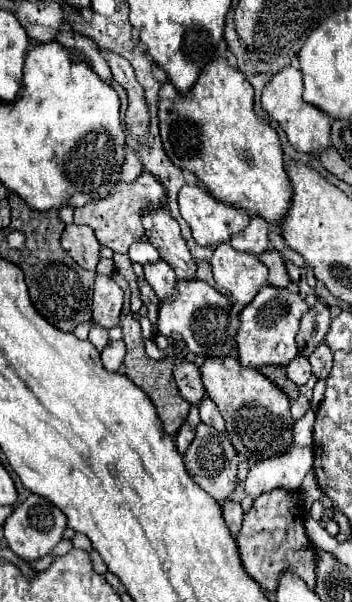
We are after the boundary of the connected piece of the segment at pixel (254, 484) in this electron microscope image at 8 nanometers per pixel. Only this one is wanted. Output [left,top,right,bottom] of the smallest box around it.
[245,444,313,498]

